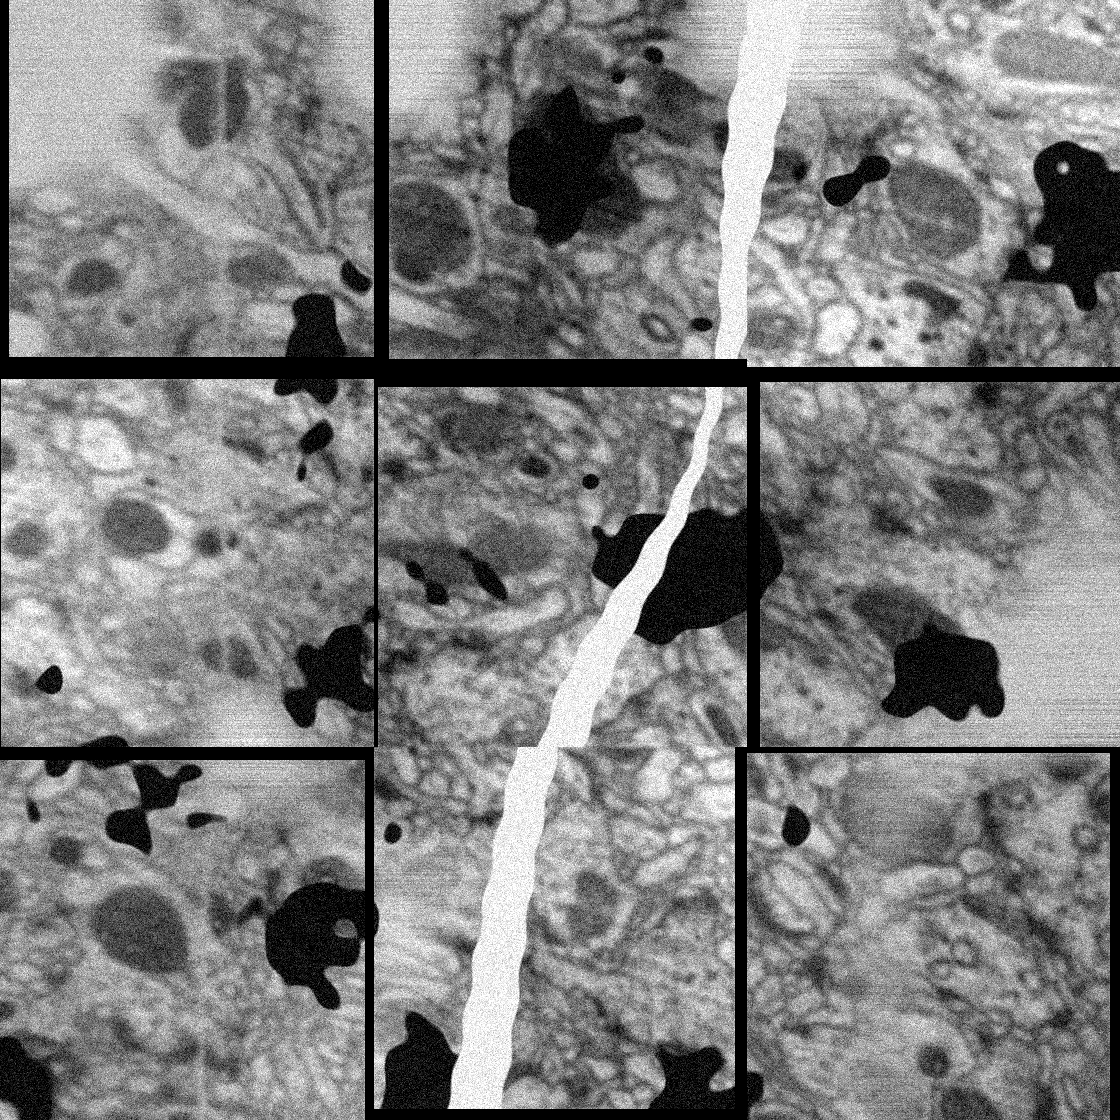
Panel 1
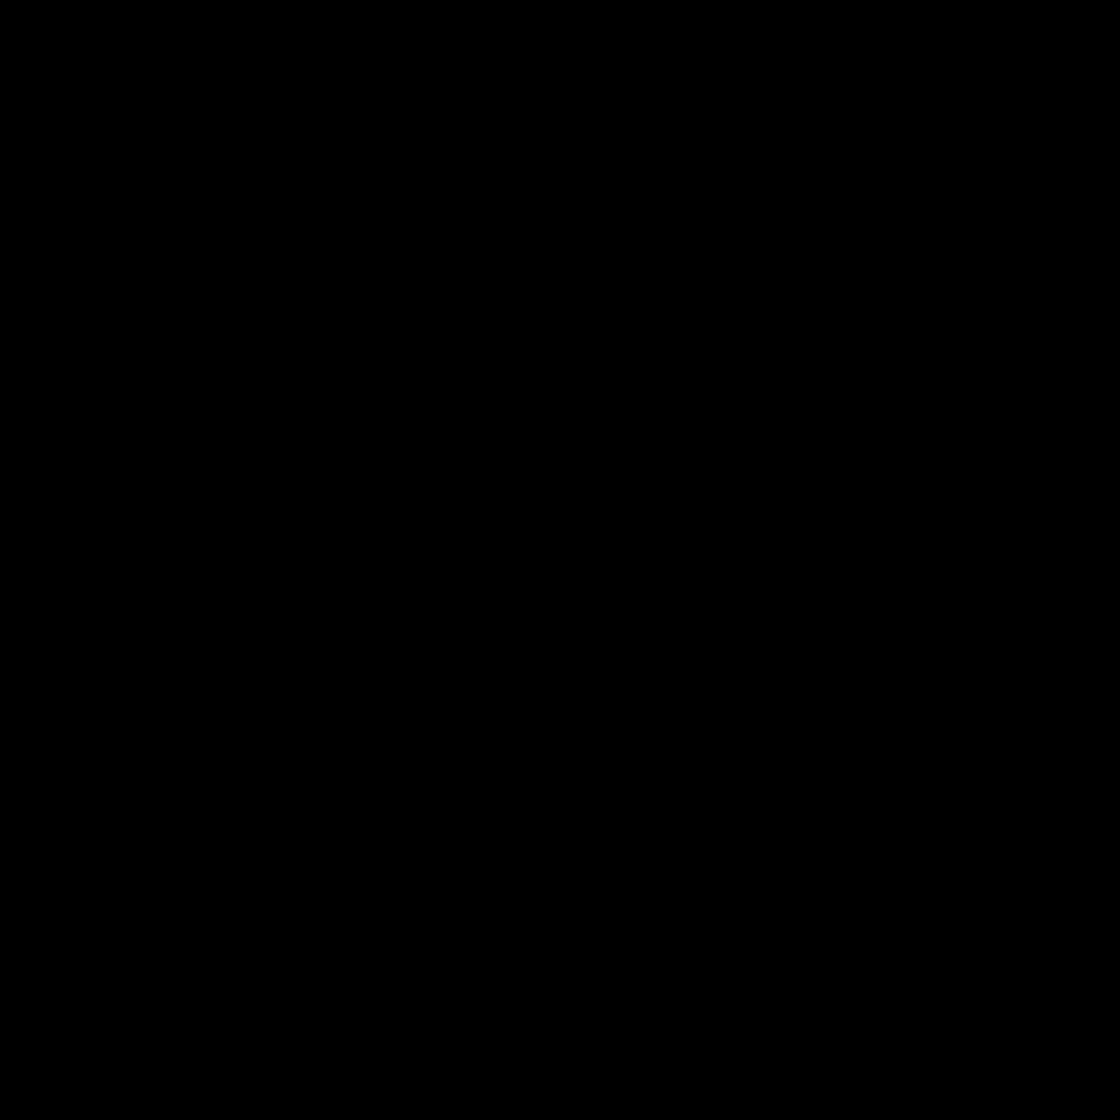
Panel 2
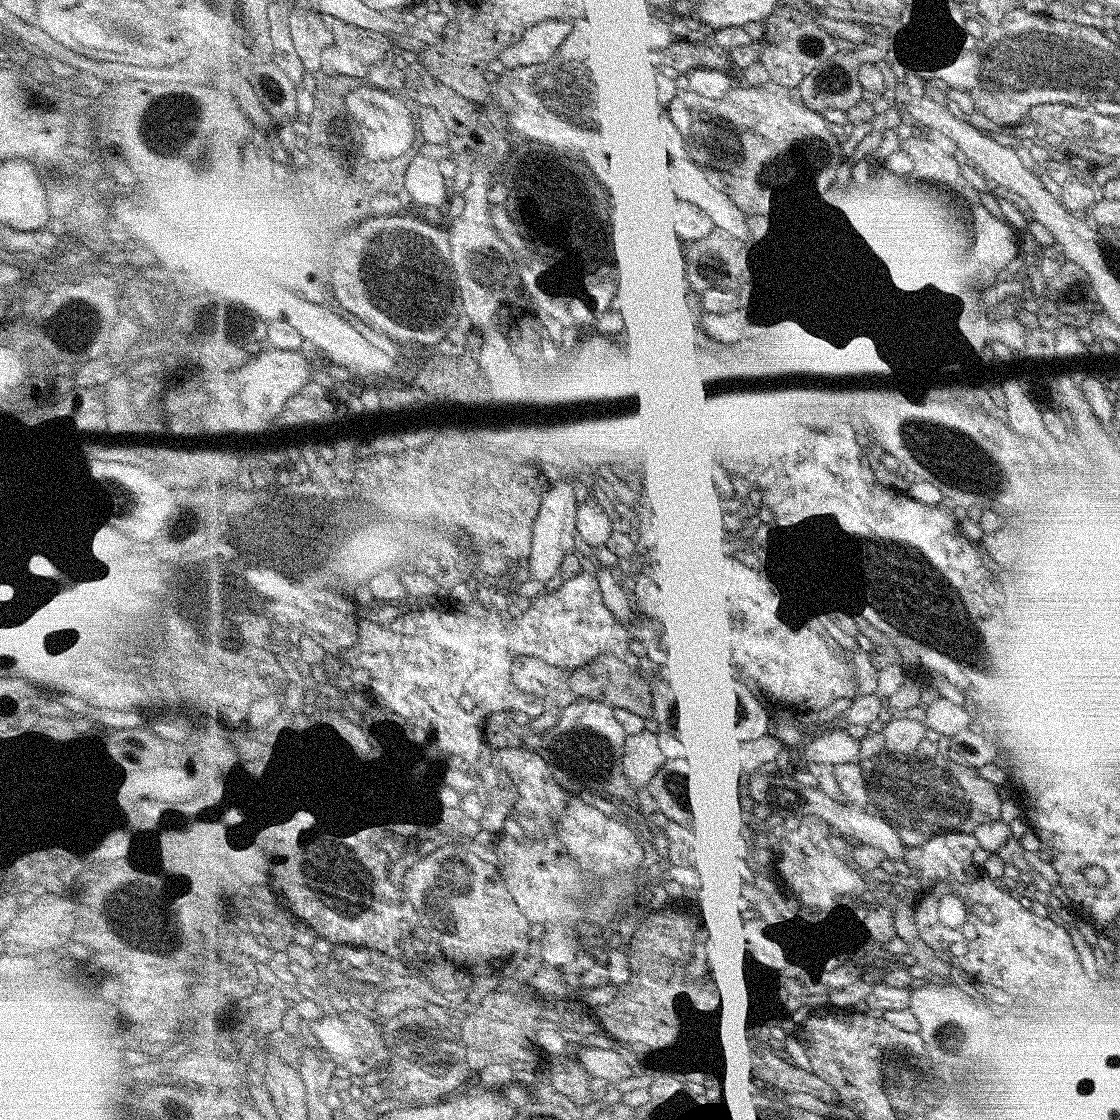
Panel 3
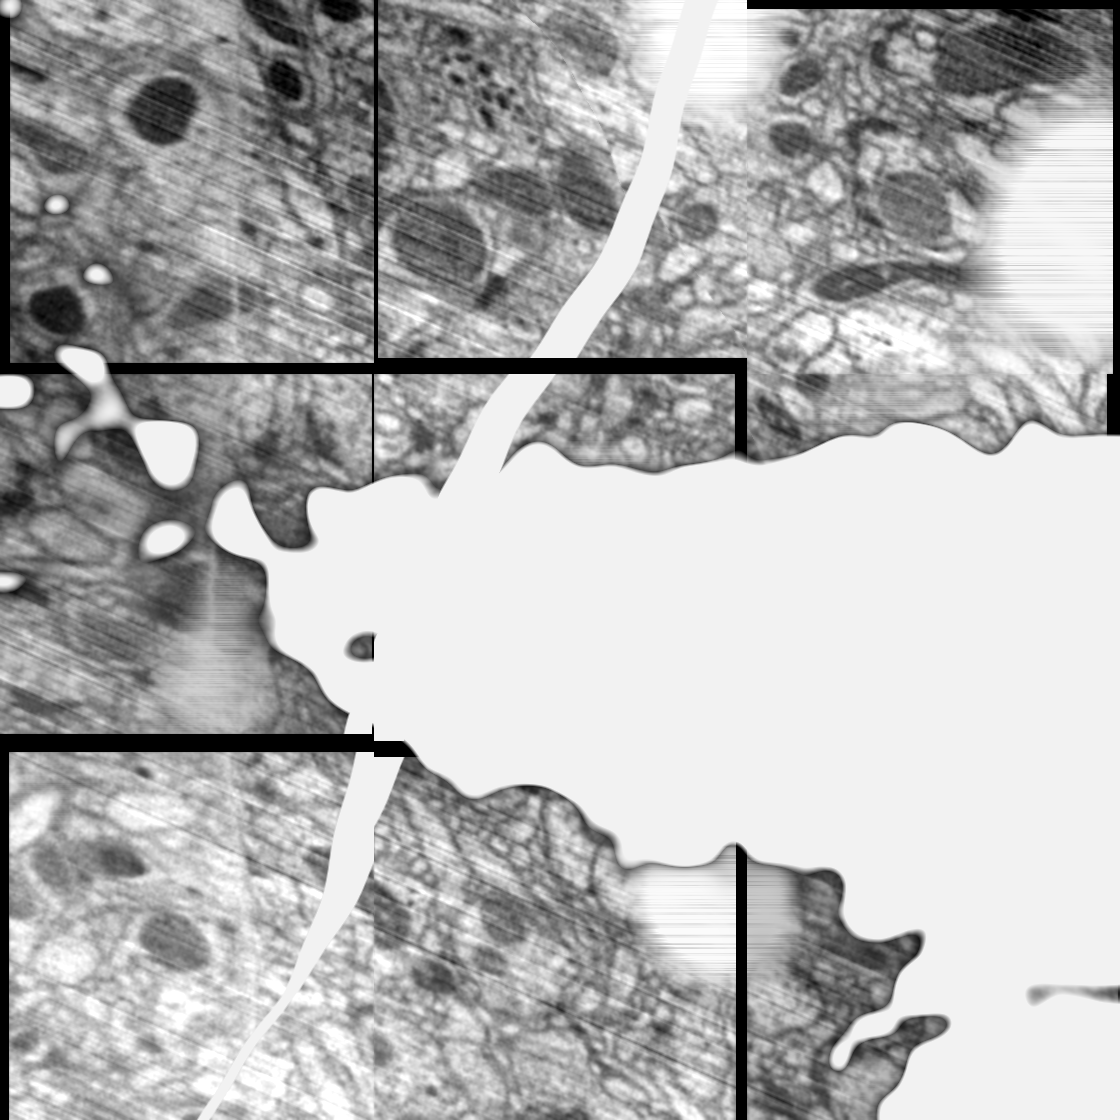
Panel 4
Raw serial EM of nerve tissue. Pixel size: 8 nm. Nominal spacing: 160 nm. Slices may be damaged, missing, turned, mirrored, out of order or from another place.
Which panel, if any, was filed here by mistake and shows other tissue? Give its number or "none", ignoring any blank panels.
none

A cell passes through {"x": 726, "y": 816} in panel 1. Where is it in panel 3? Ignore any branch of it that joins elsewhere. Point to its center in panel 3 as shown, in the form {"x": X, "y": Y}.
{"x": 786, "y": 797}

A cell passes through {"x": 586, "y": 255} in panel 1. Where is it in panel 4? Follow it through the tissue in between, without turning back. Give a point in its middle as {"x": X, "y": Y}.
{"x": 679, "y": 264}

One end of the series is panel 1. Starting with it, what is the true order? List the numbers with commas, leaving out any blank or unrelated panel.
1, 3, 4

